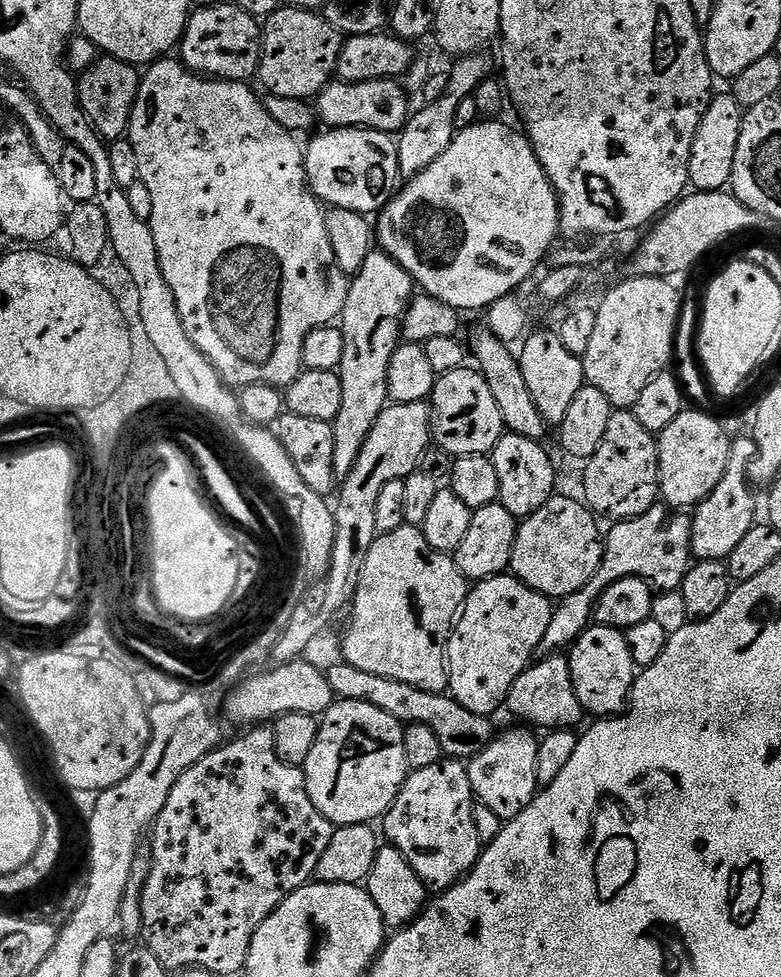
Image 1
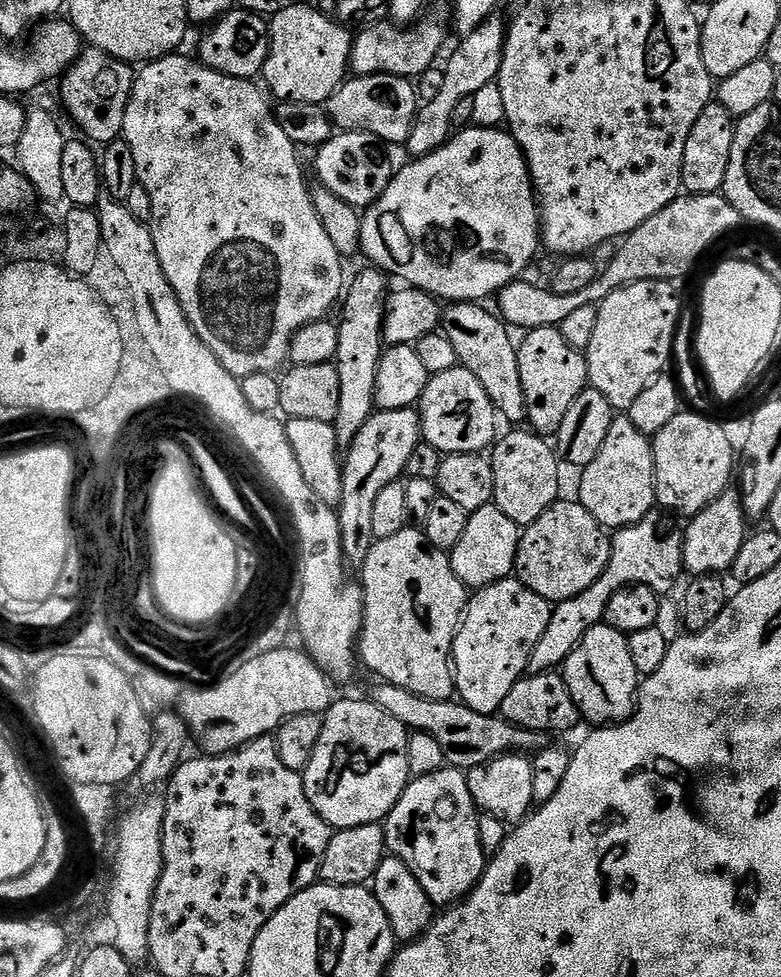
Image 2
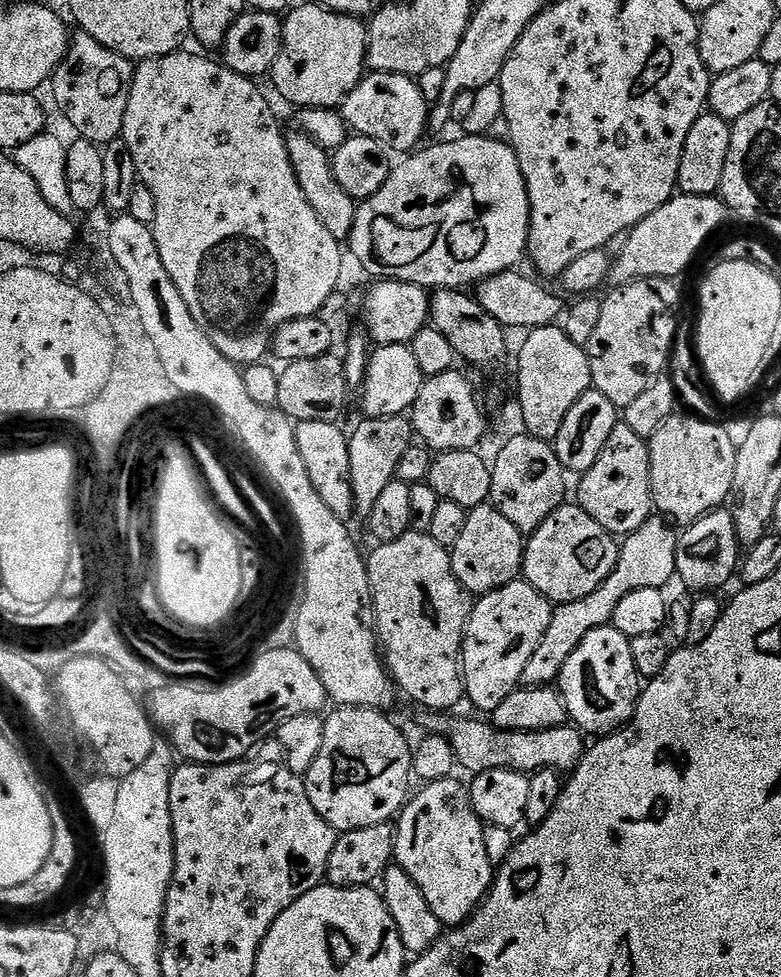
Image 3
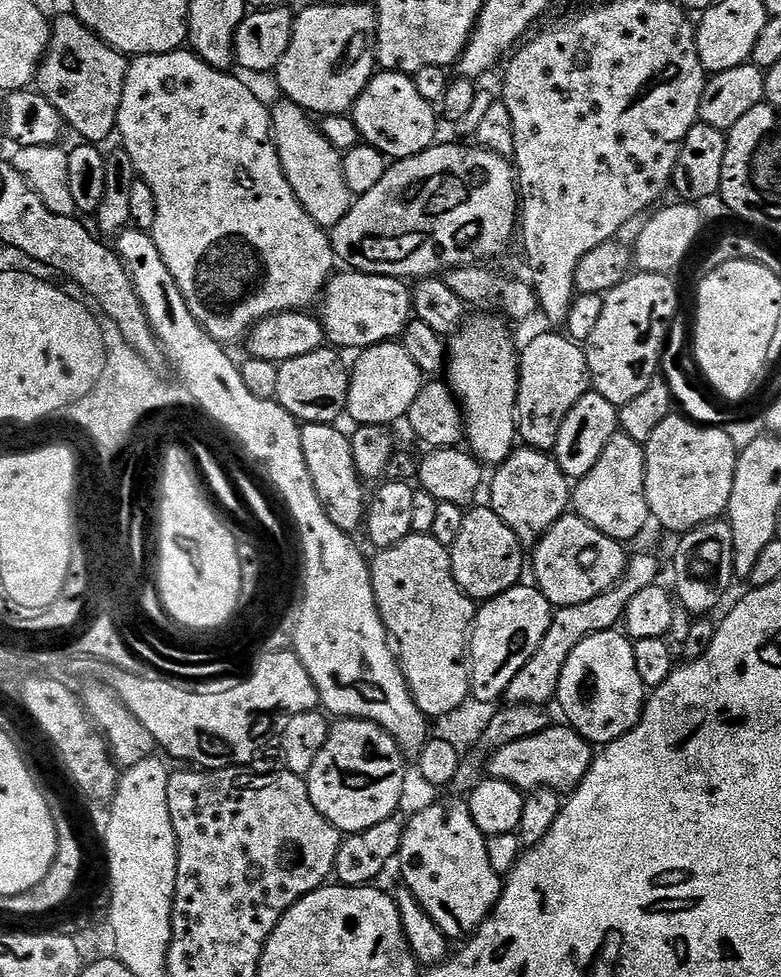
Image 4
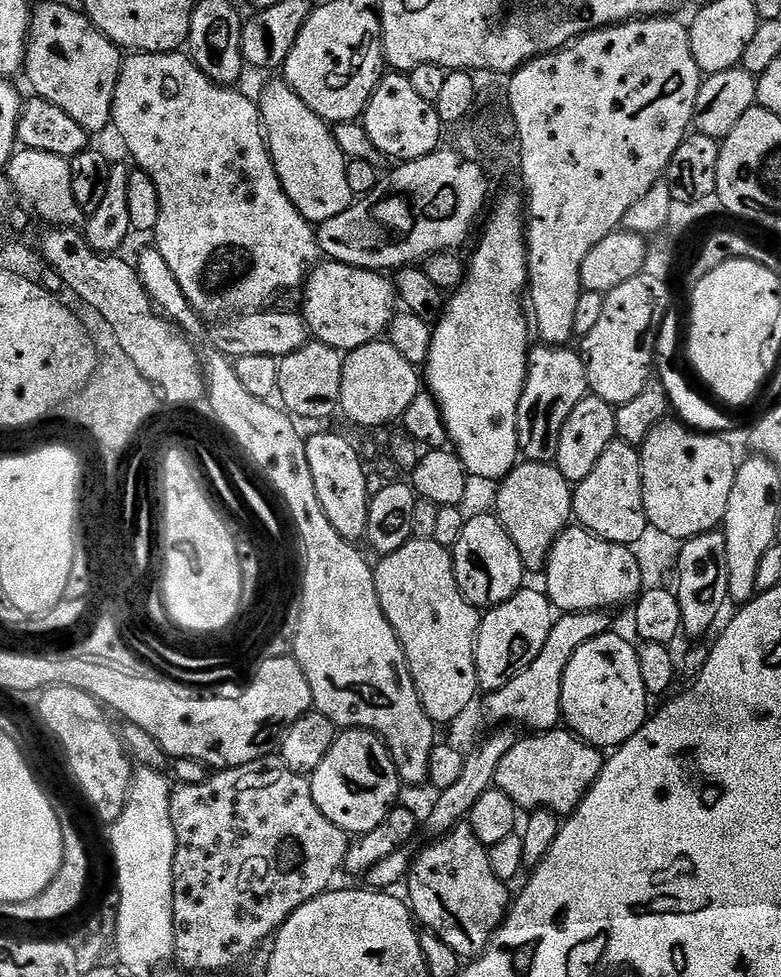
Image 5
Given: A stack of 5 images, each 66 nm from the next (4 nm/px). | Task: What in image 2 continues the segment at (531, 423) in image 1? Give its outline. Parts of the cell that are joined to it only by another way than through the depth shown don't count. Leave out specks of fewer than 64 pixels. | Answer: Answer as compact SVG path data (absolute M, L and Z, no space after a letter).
M452 302L442 312L442 335L450 338L454 345L454 354L460 359L459 367L470 370L482 386L486 386L486 394L490 394L490 402L494 402L497 413L509 420L509 425L525 419L524 407L526 398L522 394L522 374L518 374L518 344L510 331L509 325L495 311L487 312L480 302Z

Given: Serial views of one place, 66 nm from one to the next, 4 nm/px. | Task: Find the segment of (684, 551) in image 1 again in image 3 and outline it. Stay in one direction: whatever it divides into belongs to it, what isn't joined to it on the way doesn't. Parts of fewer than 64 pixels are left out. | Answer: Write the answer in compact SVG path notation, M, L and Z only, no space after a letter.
M659 514L653 515L641 528L623 537L618 562L610 578L606 578L606 582L602 582L602 586L598 586L594 594L586 594L586 598L578 602L553 607L550 626L546 626L546 634L542 634L542 642L538 642L538 650L534 650L530 662L526 662L526 670L520 679L521 685L555 685L559 681L562 666L566 666L566 658L570 658L570 654L578 650L582 638L586 638L590 630L611 625L614 608L618 606L618 602L622 602L622 598L626 598L626 594L631 594L634 590L667 589L667 584L676 576L677 539L677 529Z

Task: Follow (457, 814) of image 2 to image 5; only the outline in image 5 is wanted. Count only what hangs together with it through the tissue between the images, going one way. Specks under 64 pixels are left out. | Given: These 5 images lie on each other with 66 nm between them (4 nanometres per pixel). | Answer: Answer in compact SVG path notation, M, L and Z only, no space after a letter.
M467 823L459 824L453 832L447 832L431 843L429 848L415 853L406 877L406 900L413 917L427 931L442 938L454 954L461 958L481 956L484 947L508 915L509 885L499 880L494 870L490 870L488 848L478 842L474 830Z

